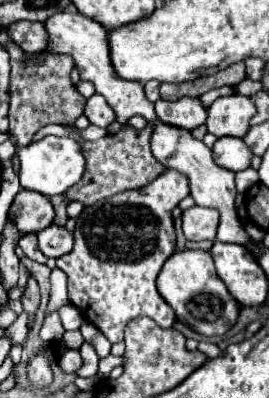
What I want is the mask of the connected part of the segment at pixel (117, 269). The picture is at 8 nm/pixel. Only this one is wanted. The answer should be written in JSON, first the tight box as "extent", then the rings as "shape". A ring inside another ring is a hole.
{"extent":[57,171,189,341],"shape":[[[165,171],[155,181],[145,185],[143,189],[127,189],[109,199],[97,201],[91,207],[85,207],[77,227],[75,227],[75,249],[57,259],[57,267],[67,273],[69,279],[69,301],[81,311],[81,315],[93,323],[103,335],[111,341],[123,341],[123,331],[127,323],[135,317],[151,317],[161,327],[171,327],[175,323],[175,313],[167,305],[167,301],[159,295],[155,287],[155,279],[175,251],[175,229],[171,211],[177,203],[189,195],[185,175],[177,171]]]}

